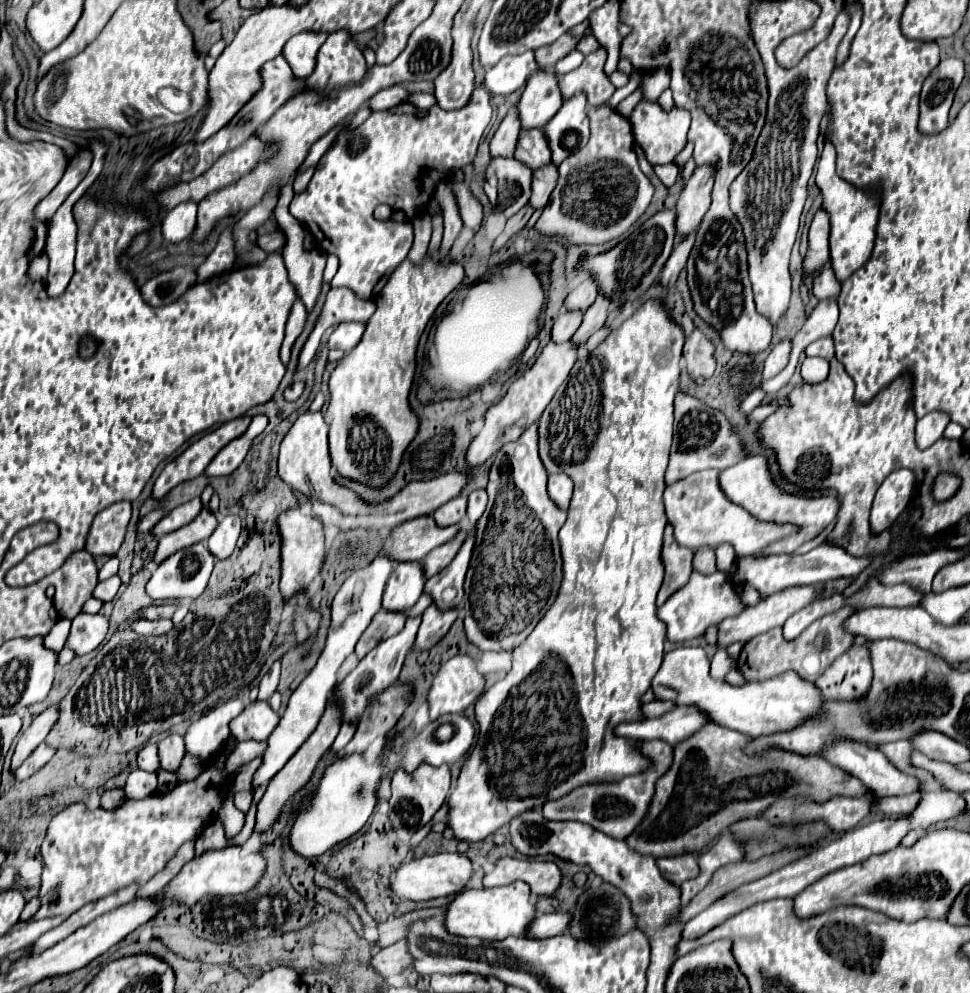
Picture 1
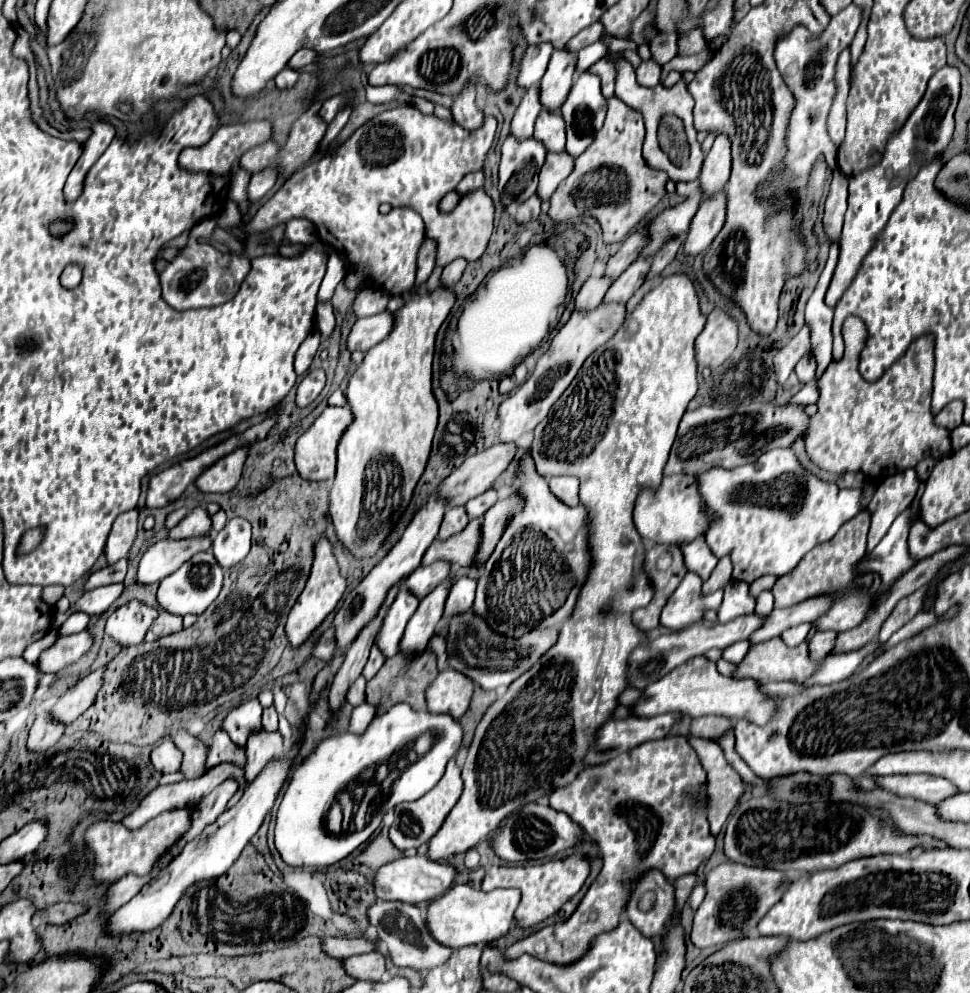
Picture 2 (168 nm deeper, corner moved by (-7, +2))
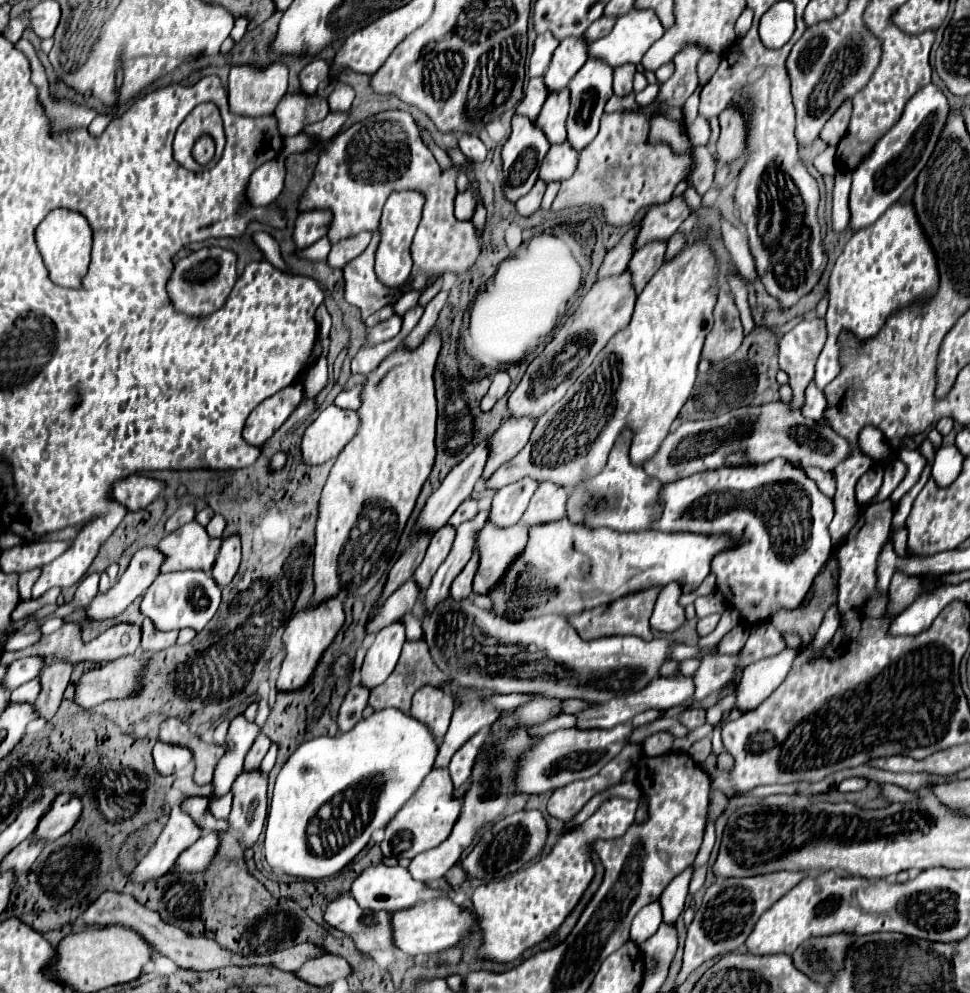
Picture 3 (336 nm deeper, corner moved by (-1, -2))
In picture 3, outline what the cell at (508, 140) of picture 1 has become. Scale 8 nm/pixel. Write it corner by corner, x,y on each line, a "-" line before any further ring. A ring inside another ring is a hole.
535,77
535,79
529,81
523,99
515,107
515,113
521,113
523,117
529,117
531,121
535,121
545,99
547,99
547,89
545,89
545,83
543,83
543,77

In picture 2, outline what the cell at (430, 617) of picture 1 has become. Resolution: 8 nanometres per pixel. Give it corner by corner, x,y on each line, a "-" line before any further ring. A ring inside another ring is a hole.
469,577
457,579
457,583
453,585
453,589
447,597
447,603
445,603
445,615
453,617
455,613
465,613
473,605
475,587
477,587
475,579
469,579

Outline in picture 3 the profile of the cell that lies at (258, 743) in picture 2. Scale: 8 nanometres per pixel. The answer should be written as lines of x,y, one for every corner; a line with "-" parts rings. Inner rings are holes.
261,769
241,771
231,787
233,811
229,825
243,831
243,847
251,847
261,831
267,817
267,775

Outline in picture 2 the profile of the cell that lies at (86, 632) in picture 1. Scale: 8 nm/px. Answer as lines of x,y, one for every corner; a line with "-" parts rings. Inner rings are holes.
89,631
61,637
41,653
35,665
39,673
59,673
65,667
74,664
85,651
89,651
91,643
93,643
93,637

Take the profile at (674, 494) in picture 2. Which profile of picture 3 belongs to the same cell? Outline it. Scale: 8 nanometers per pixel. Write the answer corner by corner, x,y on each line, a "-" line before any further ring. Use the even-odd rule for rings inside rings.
623,433
611,449
605,469
571,489
567,501
567,517
573,523
585,523
589,527
609,527
615,531
649,531
653,521
661,517
661,481
649,477
643,467
629,463
629,433

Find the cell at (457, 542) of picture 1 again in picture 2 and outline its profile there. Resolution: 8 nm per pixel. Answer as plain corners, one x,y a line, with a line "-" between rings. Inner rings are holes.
437,561
435,565
429,565
429,567
421,565
407,577
405,589
409,593
413,593
417,599
423,599
427,593
431,593
431,589
435,589
435,585
439,585
439,581
447,579
449,569
451,569
451,565
443,565
441,561

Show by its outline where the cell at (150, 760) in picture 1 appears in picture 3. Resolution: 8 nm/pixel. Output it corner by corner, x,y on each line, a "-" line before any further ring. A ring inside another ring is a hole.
157,741
153,747
153,759
161,775
173,775
191,761
191,751
181,745
169,745
169,743

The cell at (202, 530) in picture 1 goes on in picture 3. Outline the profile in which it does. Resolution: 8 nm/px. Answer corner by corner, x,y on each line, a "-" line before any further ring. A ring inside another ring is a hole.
155,547
139,549
123,577
105,593
97,593
97,597
87,607
89,619
109,619
117,617
127,609
127,605
145,593
145,589
157,579
159,565
165,561
165,555

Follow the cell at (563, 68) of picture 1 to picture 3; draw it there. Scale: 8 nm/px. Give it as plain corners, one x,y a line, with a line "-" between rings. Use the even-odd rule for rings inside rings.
635,9
635,11
629,11
627,15
619,17
613,31
597,41
593,41
589,45
589,59
593,57
601,57
601,61
609,63
611,67
617,67
617,65
623,65
623,63
639,63
641,57
645,55
645,51
665,33
659,17
653,13
653,9

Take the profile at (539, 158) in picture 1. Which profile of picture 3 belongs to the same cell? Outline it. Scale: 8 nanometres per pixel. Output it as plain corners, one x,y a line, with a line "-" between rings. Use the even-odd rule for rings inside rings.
563,89
561,93
549,93
539,117
537,125
545,129
545,137
549,137
551,145
559,145
567,139
565,133
565,119
569,111
569,91

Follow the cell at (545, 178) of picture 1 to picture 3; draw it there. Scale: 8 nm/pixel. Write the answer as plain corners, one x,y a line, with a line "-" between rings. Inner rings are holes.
567,141
561,145
551,145
549,153
545,155
545,161
541,163
539,179
543,179
545,183
563,181
571,177
575,167
577,167
577,151
573,151

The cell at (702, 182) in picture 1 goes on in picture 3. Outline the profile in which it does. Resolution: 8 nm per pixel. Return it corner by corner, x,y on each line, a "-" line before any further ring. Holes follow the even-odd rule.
725,109
719,115
719,125
721,125
721,135
715,145
715,157
717,163
731,163
743,155
747,137
745,131
747,119
735,109

